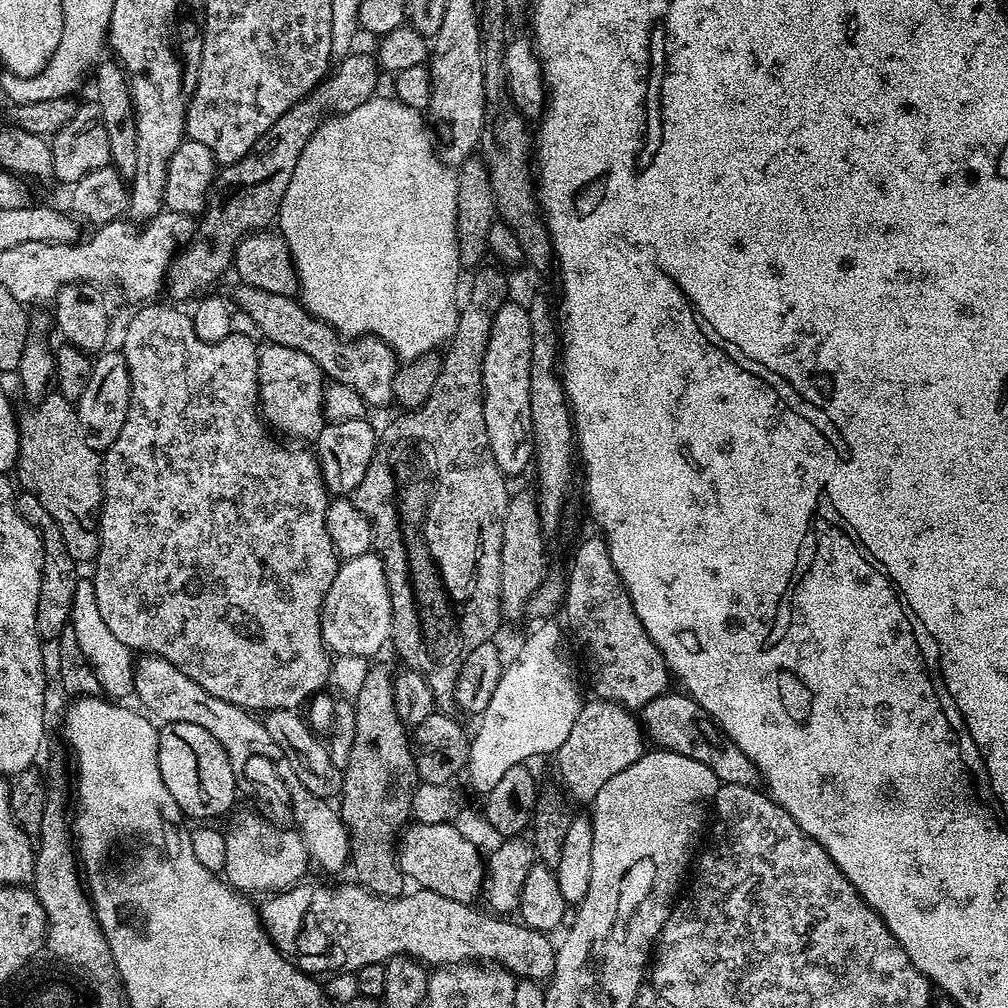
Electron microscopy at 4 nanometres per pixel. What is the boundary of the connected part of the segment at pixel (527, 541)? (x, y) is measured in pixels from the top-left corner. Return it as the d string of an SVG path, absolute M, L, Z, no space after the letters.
M520 492L511 497L506 506L506 518L502 521L502 566L500 567L500 615L505 621L525 615L531 596L543 583L548 571L548 548L544 545L546 534L542 530L540 511L533 493Z

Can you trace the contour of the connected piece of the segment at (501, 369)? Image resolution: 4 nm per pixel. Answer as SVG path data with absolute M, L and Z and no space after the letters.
M506 302L498 311L496 317L492 320L490 326L490 342L486 342L486 358L482 358L482 386L484 387L484 413L486 414L486 438L490 438L490 450L494 454L494 462L502 469L505 477L520 476L524 471L531 469L534 464L536 447L534 446L534 426L530 420L530 354L531 354L531 326L530 314L523 303L512 304Z

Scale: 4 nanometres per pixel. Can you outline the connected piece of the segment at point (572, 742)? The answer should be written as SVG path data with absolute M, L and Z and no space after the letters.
M592 698L589 704L588 701L581 703L578 719L566 742L562 742L562 746L554 753L556 768L560 771L559 783L571 799L573 796L576 800L591 802L598 790L602 790L602 786L614 778L614 774L622 774L622 770L638 762L645 751L646 733L639 719L621 704Z

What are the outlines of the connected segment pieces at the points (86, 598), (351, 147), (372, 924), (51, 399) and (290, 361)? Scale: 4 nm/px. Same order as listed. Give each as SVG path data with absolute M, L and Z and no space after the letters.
M80 578L76 581L70 626L74 630L74 636L78 638L78 646L82 649L82 654L86 654L86 662L90 662L98 678L101 693L108 698L131 697L134 692L134 674L136 673L134 653L125 644L118 642L118 637L106 627L106 622L98 610L98 598L94 598L91 579Z
M373 95L371 100L362 102L349 112L333 114L316 129L316 133L306 142L298 166L294 166L294 175L290 177L290 186L280 203L278 231L288 244L292 261L296 267L298 296L304 309L319 320L325 320L345 338L358 336L378 336L384 340L401 361L409 362L427 352L443 349L452 339L456 323L460 317L456 304L456 283L460 280L462 267L459 262L459 244L456 241L456 203L458 202L457 173L438 155L434 147L434 136L418 109L404 105L391 95Z
M301 882L293 884L287 890L281 890L275 894L269 895L267 898L259 901L258 911L260 913L260 922L264 925L264 930L272 944L276 947L276 951L282 953L291 964L298 970L308 973L310 976L317 978L323 977L323 972L348 972L355 974L362 966L370 966L371 964L383 964L384 961L394 958L395 956L413 956L415 960L420 961L425 966L447 966L449 964L463 964L465 962L491 962L493 965L505 968L507 972L522 980L535 980L544 982L549 979L554 970L554 962L556 961L556 948L551 944L549 937L543 932L528 927L523 922L517 922L512 918L501 918L499 915L489 914L487 911L479 912L476 906L472 904L463 904L454 898L446 898L437 892L431 892L428 888L420 888L416 893L405 894L403 896L376 896L373 892L367 892L365 888L361 888L355 882L349 884L308 884L309 882Z
M52 390L43 398L35 401L31 405L32 409L28 413L19 417L20 425L20 453L16 459L14 469L15 479L20 479L19 487L26 492L33 492L46 506L46 514L58 522L62 530L62 538L66 542L66 550L70 550L70 558L78 562L95 561L100 549L100 530L98 527L97 512L104 502L104 478L102 475L101 453L86 443L86 438L82 434L82 426L78 422L78 414L73 401L65 398L58 390Z
M265 343L259 349L259 353L260 415L265 425L275 430L281 437L293 436L296 442L315 441L316 435L324 429L326 423L324 371L320 369L318 362L314 362L314 358L310 358L310 354L290 346Z

